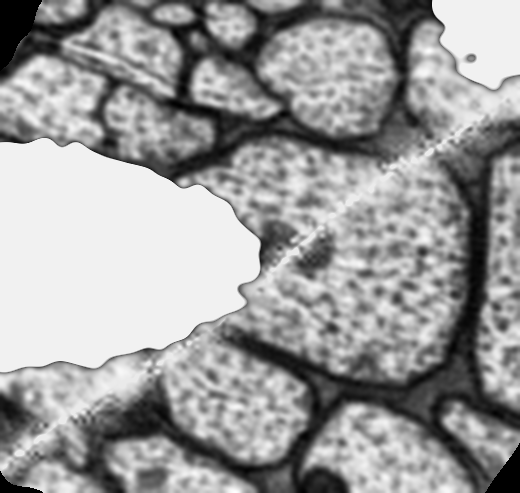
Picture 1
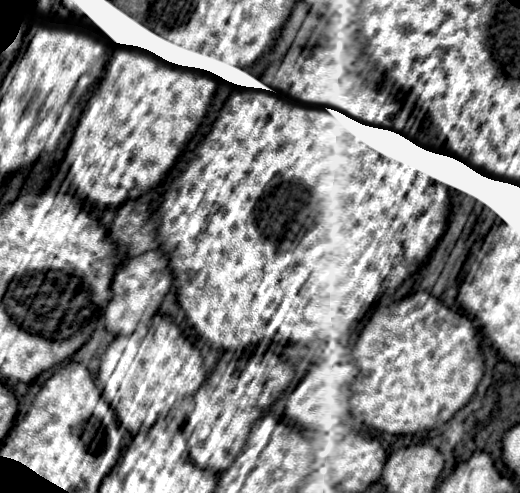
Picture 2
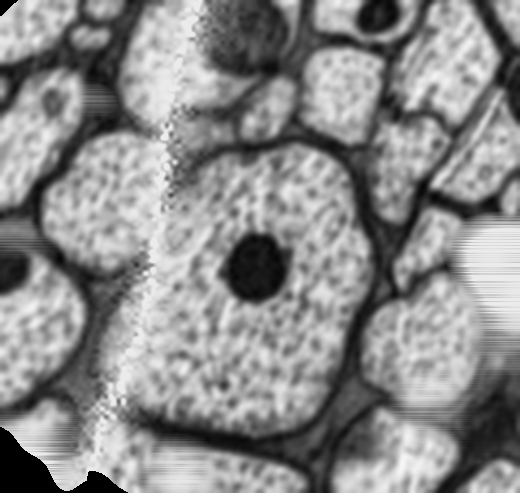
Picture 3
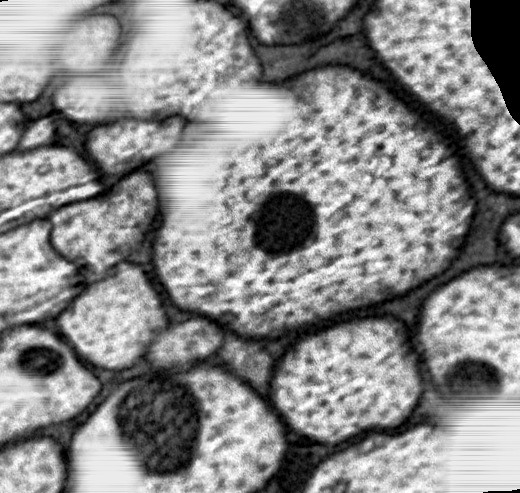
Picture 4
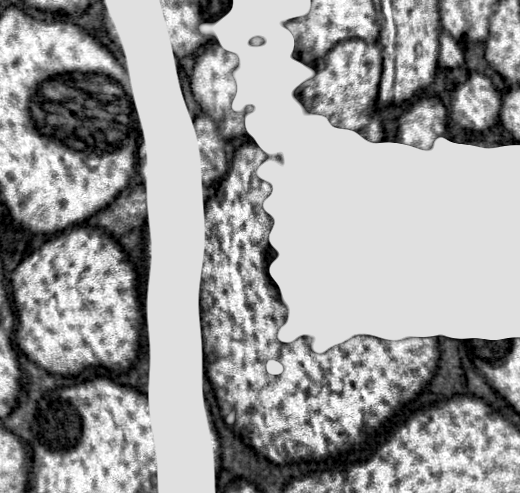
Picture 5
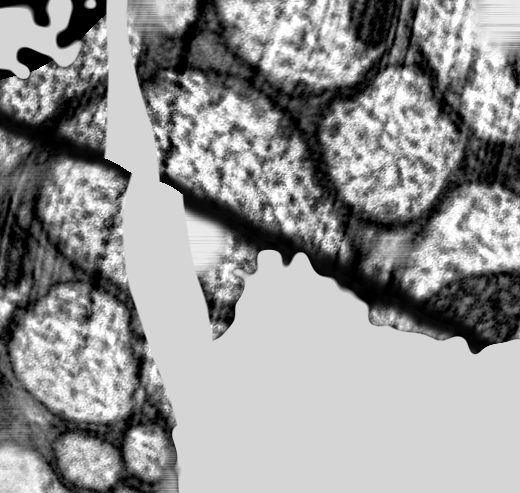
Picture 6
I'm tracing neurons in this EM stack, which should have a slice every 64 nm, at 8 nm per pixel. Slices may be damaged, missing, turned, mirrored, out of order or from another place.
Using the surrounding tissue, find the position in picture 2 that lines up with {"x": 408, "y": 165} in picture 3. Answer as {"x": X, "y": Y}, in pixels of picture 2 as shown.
{"x": 237, "y": 410}

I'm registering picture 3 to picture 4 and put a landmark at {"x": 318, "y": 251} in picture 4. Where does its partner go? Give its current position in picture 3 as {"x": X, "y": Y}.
{"x": 212, "y": 264}

